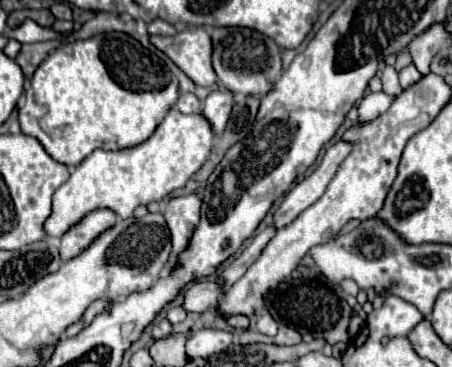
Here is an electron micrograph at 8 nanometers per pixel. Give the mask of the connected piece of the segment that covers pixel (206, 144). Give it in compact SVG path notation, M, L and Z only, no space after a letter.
M173 107L151 139L139 147L119 151L95 149L53 193L53 211L43 223L45 235L51 239L63 237L73 225L95 209L111 209L121 219L129 219L137 205L163 201L175 189L185 187L189 177L201 169L211 151L211 143L213 133L201 113L183 115Z

